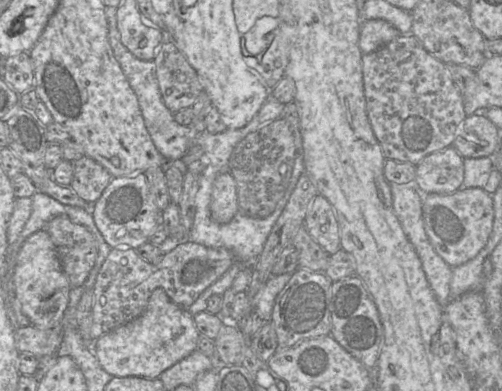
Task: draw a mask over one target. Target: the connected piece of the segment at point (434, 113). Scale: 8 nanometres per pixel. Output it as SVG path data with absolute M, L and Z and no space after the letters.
M399 35L397 38L380 49L372 53L363 54L362 71L368 118L374 135L377 138L377 141L379 142L386 159L393 159L400 162L409 162L416 166L428 154L453 145L454 139L464 119L466 118L463 96L449 75L447 65L428 53L414 35Z

